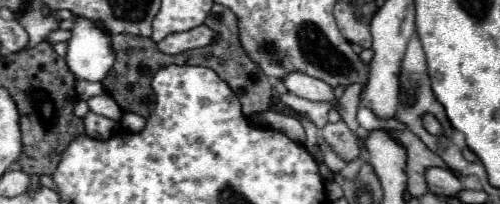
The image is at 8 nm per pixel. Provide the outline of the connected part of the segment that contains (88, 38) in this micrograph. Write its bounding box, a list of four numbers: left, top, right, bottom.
[67,18,113,82]

